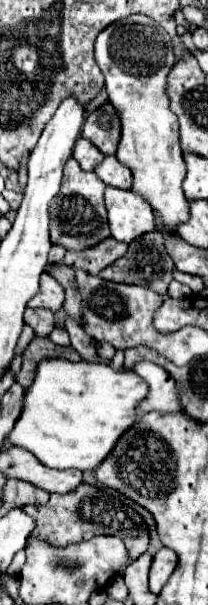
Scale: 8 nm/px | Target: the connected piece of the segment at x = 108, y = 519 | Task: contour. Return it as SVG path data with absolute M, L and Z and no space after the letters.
M81 484L75 492L51 494L47 504L25 506L23 510L31 514L37 522L37 528L31 534L35 538L43 538L45 542L55 546L67 546L73 542L83 542L95 534L111 534L111 536L119 536L125 542L129 562L133 562L137 556L147 552L149 528L143 522L143 518L135 512L135 508L131 508L129 502L131 502L129 498L117 492L113 494L93 484Z

